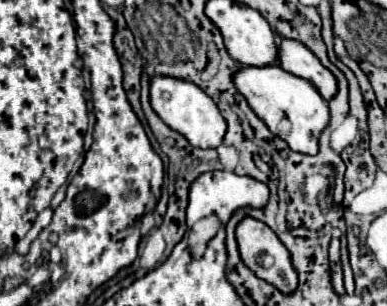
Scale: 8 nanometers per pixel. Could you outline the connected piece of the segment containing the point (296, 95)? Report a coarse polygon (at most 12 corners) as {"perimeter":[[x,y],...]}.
{"perimeter":[[243,67],[235,85],[293,151],[319,151],[331,117],[309,81]]}

